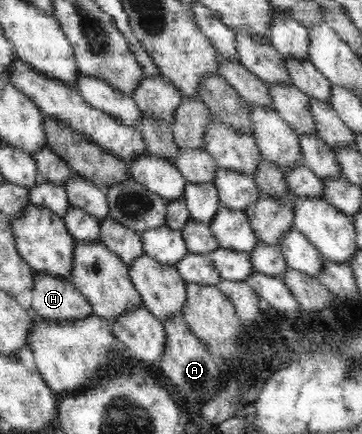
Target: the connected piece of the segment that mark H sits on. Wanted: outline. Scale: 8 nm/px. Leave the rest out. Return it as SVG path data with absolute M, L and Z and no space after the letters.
M34 271L32 294L31 308L43 320L74 322L93 313L91 304L76 285L60 276Z

